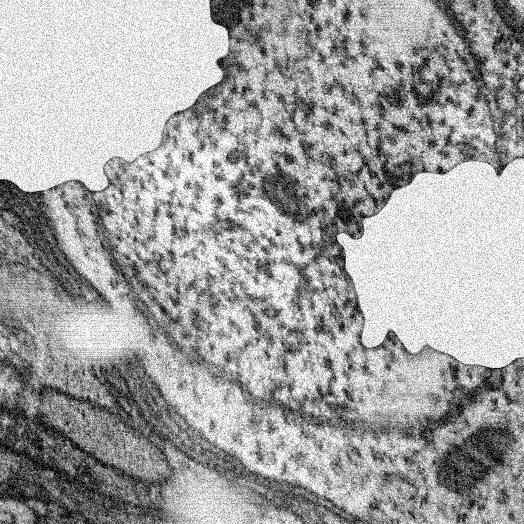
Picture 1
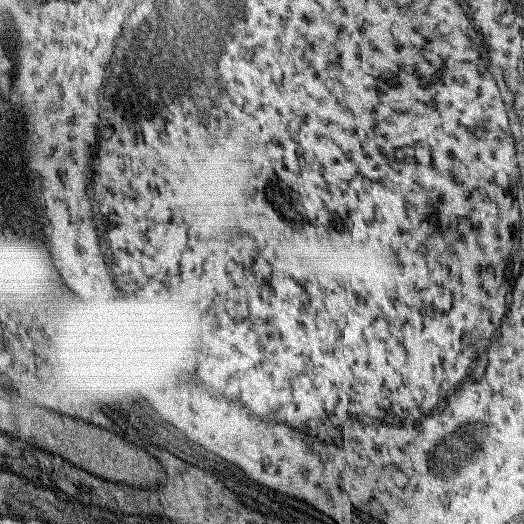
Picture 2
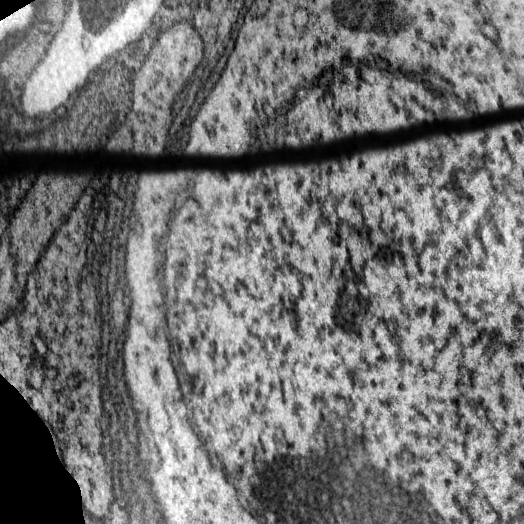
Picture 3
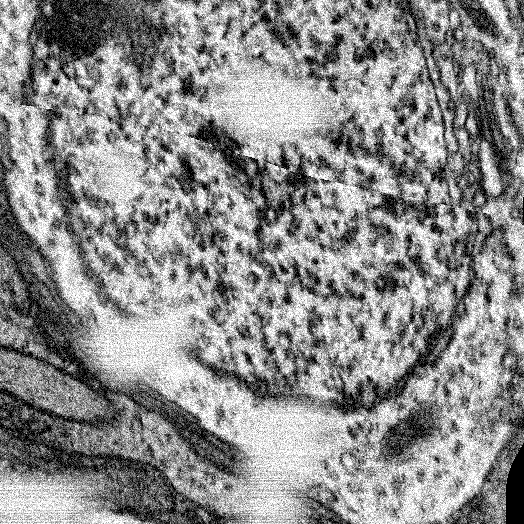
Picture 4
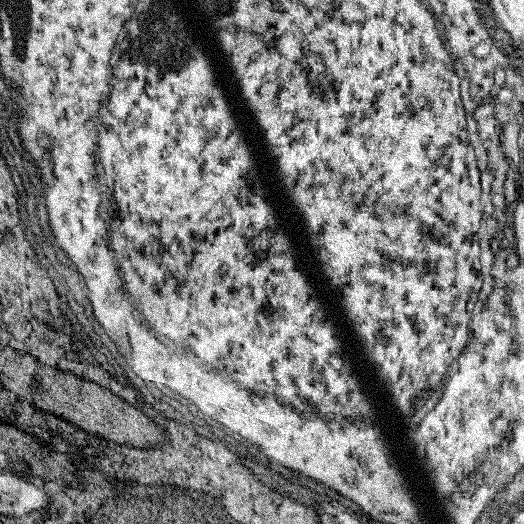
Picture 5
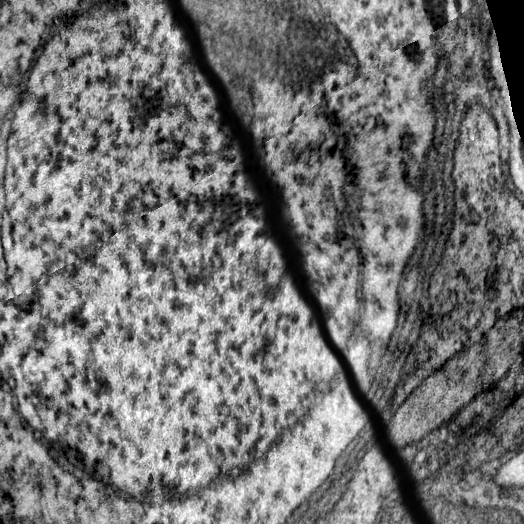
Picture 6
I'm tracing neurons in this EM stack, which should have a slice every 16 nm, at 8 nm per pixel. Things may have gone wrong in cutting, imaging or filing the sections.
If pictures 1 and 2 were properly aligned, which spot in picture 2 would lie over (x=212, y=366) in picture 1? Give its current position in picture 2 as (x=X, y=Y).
(x=211, y=387)

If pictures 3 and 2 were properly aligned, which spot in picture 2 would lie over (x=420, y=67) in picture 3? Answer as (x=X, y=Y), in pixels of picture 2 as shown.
(x=471, y=387)

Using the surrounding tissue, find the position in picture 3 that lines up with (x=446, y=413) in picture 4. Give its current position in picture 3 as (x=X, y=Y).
(x=407, y=13)

